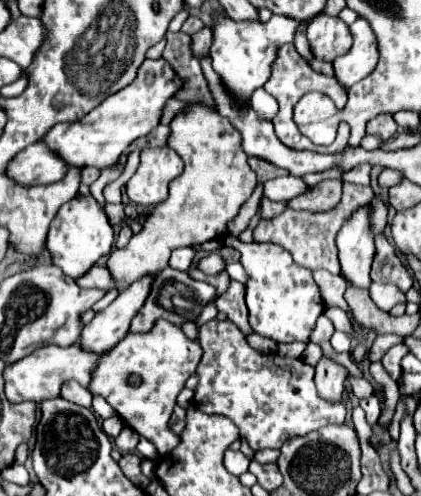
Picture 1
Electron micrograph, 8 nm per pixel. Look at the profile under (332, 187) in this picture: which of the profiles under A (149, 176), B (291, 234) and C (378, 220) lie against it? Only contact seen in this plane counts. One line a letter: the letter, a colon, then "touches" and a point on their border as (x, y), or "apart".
A: apart
B: touches (319, 211)
C: apart

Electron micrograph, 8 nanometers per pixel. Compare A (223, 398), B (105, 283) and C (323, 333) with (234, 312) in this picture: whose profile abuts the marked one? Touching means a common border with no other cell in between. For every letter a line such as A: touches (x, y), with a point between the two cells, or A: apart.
A: touches (237, 326)
B: apart
C: apart

